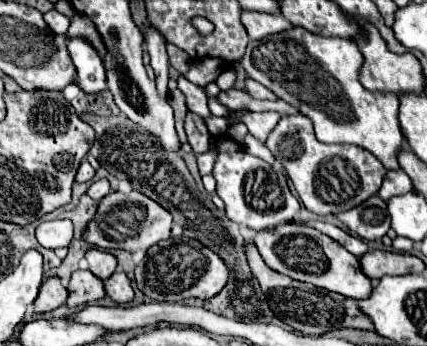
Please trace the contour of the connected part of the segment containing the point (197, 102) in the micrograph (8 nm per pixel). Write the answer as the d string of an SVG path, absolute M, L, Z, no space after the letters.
M180 76L178 78L178 88L186 96L186 106L188 106L190 112L194 112L194 114L198 114L202 118L210 116L210 110L208 110L208 104L206 104L206 92L200 86L190 84L184 76Z

